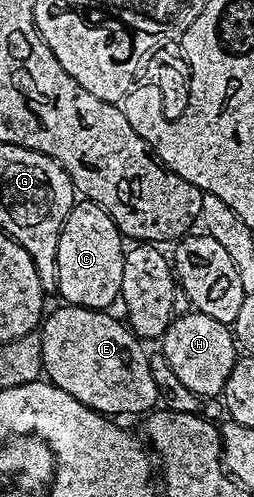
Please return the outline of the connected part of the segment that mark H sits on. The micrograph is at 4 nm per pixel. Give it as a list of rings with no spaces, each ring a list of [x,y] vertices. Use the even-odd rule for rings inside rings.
[[[190,311],[176,316],[161,338],[163,357],[171,368],[171,373],[196,398],[218,398],[222,394],[225,383],[233,371],[237,360],[237,342],[232,330],[217,319],[209,319],[209,315]]]

